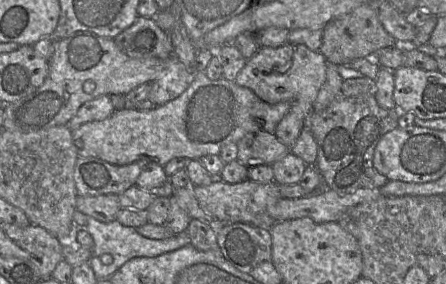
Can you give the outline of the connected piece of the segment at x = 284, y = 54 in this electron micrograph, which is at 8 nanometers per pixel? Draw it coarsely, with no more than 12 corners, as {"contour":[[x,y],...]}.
{"contour":[[302,44],[259,48],[235,83],[289,112],[274,135],[291,148],[329,63]]}

